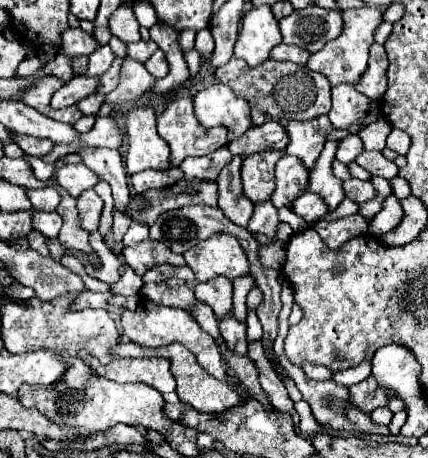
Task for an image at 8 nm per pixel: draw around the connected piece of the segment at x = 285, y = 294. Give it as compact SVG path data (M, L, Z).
M283 285L283 289L281 289L281 301L283 301L283 309L281 309L281 313L279 313L279 335L277 335L277 339L275 339L275 347L273 347L273 349L275 349L275 355L277 355L279 363L281 363L281 367L283 367L283 369L289 373L289 377L295 381L295 385L297 385L297 389L301 391L303 399L311 405L313 417L315 417L321 425L325 425L325 427L333 427L333 429L337 429L337 431L359 431L359 433L379 433L379 435L389 435L389 429L387 429L385 425L377 425L377 423L373 423L369 413L363 413L363 411L359 411L357 407L351 407L351 399L349 399L349 395L347 395L347 391L349 391L347 387L337 385L333 379L325 379L325 381L309 379L309 377L303 373L303 369L301 369L299 365L291 363L291 361L285 357L283 341L285 341L287 331L289 331L289 323L287 323L287 319L289 319L291 305L293 305L293 289L291 289L289 285Z

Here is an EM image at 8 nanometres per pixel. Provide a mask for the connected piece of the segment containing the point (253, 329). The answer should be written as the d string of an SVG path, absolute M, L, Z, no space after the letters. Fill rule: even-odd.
M255 311L247 313L247 335L249 335L249 339L259 339L261 337L261 323L259 323Z

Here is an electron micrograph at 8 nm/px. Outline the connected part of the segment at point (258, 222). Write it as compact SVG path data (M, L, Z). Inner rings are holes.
M259 203L255 205L255 213L247 225L247 231L251 233L259 233L259 235L267 235L269 239L275 239L277 235L277 227L279 227L279 217L277 217L277 209L273 207L273 203Z

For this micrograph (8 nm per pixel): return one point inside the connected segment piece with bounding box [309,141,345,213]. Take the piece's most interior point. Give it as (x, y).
(322, 181)

